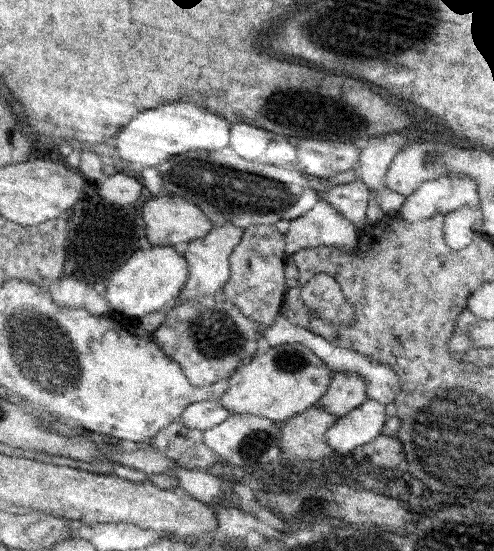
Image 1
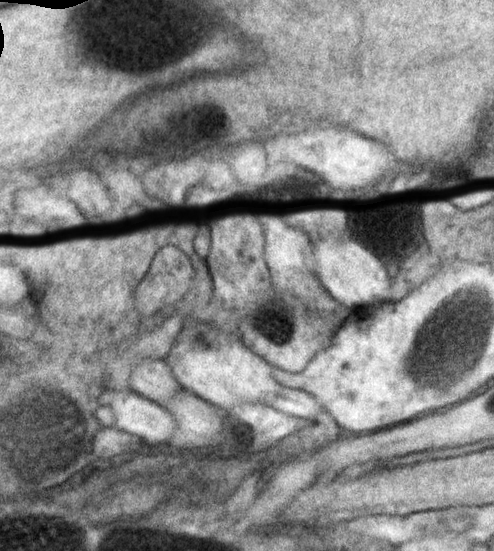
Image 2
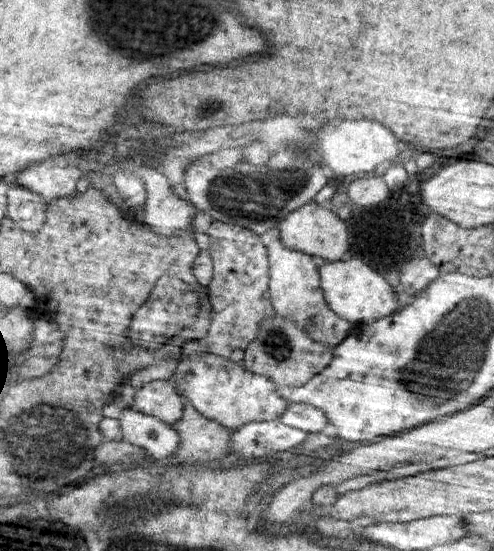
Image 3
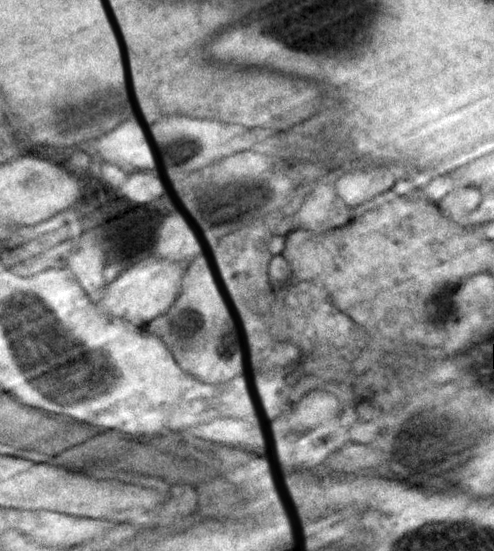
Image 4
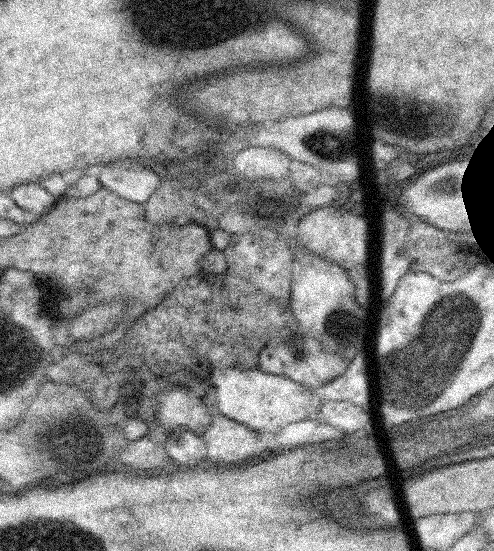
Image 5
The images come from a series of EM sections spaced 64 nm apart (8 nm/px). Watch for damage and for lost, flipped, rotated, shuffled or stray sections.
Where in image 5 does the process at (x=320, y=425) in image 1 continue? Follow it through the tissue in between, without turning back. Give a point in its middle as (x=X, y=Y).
(x=228, y=442)

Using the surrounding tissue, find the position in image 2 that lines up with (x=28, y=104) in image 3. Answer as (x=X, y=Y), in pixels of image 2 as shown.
(x=28, y=123)

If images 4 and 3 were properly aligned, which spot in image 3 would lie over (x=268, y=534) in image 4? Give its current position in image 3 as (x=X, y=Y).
(x=242, y=539)

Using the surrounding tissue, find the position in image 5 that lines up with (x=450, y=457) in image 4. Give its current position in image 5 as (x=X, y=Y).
(x=45, y=454)

